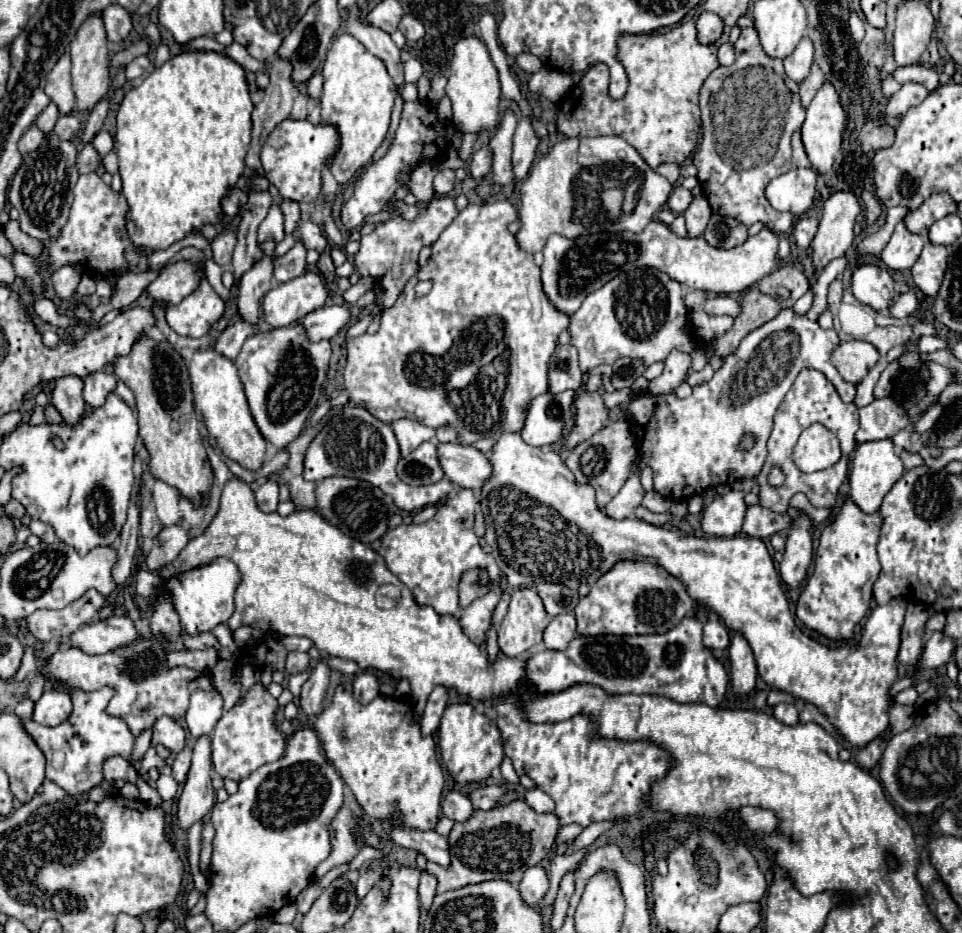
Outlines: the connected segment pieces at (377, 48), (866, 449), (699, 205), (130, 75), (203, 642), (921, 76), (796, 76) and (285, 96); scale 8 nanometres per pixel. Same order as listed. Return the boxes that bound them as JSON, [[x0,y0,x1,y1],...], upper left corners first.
[[346,8,404,84],[850,440,904,514],[684,198,712,238],[126,56,152,80],[182,632,222,658],[892,64,938,92],[784,38,812,84],[246,58,298,178]]

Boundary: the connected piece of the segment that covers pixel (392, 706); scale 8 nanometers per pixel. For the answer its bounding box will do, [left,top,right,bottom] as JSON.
[314,684,444,830]

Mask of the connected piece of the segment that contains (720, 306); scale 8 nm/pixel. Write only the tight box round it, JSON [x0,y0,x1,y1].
[704,296,740,316]

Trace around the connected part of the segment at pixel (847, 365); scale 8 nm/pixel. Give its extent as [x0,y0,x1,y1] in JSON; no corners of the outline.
[832,340,878,384]

